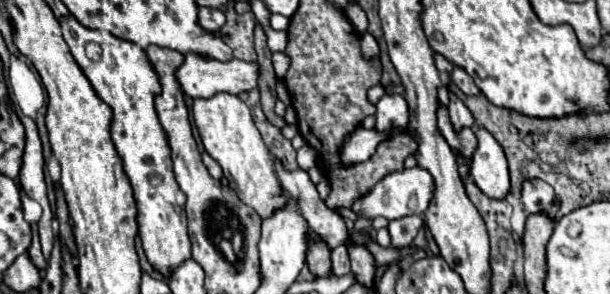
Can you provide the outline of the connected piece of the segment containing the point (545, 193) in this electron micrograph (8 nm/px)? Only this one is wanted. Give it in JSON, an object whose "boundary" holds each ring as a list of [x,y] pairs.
{"boundary":[[[528,180],[522,184],[522,204],[528,214],[540,214],[546,212],[548,206],[556,204],[556,192],[550,184],[542,180]]]}

